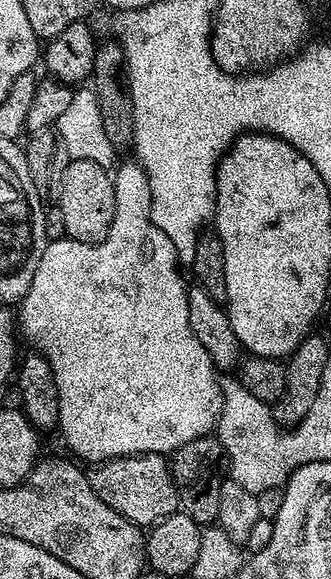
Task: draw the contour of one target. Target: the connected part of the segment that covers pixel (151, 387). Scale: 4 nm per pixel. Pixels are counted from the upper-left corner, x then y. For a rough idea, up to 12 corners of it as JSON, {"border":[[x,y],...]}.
{"border":[[135,160],[102,243],[48,241],[18,329],[81,462],[220,422]]}

